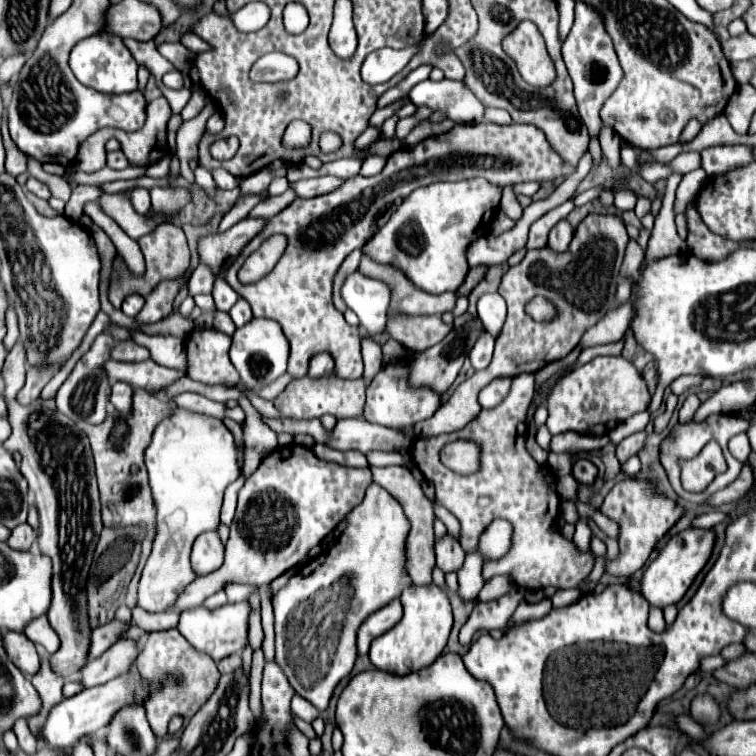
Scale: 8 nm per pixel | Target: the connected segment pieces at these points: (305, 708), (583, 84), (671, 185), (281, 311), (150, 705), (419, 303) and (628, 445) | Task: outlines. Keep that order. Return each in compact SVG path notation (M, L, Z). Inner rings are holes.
M299 695L293 697L293 701L291 701L291 711L297 713L301 719L305 719L305 721L309 721L309 723L311 723L315 717L319 717L319 711L317 711L309 701L303 701L303 697L299 697Z
M585 3L575 5L575 23L573 23L573 29L571 29L567 41L563 43L561 51L563 51L563 61L573 79L579 115L581 115L583 123L587 125L589 135L599 137L599 131L603 127L599 111L603 107L603 101L615 91L615 85L619 85L619 81L623 79L623 69L619 65L617 53L613 49L613 41L609 39L607 31L603 29L601 15L593 7L585 5Z
M677 173L667 179L663 207L661 207L657 219L655 219L655 227L651 231L651 239L649 239L649 245L647 245L647 257L645 257L643 265L649 259L675 255L685 247L685 241L681 241L677 231L675 231L675 213L673 213L675 187L679 185L679 181L681 181L681 175L677 175Z
M481 121L481 125L455 125L451 131L441 133L439 137L423 139L415 147L397 149L387 159L387 165L383 167L383 171L377 173L375 177L367 179L367 177L357 175L357 177L347 179L339 189L335 189L327 195L319 195L319 197L313 197L313 199L295 199L291 205L287 205L287 209L283 209L275 217L271 217L271 223L267 223L261 229L261 233L247 243L245 251L235 259L235 263L225 269L225 279L251 305L255 317L273 319L283 327L283 333L285 333L285 337L291 345L287 373L293 379L301 379L301 377L307 375L309 361L317 353L329 353L335 359L337 377L341 377L341 379L361 379L363 377L363 361L361 361L361 345L359 345L359 341L361 341L359 327L351 327L345 321L343 313L333 307L333 301L331 301L331 297L333 297L333 277L335 277L337 269L341 267L341 263L345 261L345 257L353 249L365 245L365 239L371 235L377 215L385 207L391 207L397 197L407 197L413 189L429 185L433 181L461 181L461 179L471 179L471 177L483 177L483 179L487 179L495 185L505 187L509 183L547 181L547 179L555 179L559 175L571 175L573 171L575 169L565 165L563 159L551 149L549 141L545 139L545 135L535 125L527 125L527 123L525 125L521 125L521 123L497 125L497 123L487 123L487 121ZM275 233L285 233L289 237L287 251L283 253L283 257L279 259L279 263L275 265L275 269L269 275L265 275L257 283L243 285L237 279L237 271L241 269L245 257L249 253L253 253L265 239L269 239Z
M177 629L151 633L147 643L143 645L143 651L137 657L135 667L147 681L157 681L163 675L169 675L169 679L163 681L165 685L159 691L151 693L145 703L145 711L151 717L149 721L153 733L159 737L167 733L167 723L173 715L183 715L185 719L191 719L201 709L201 705L207 703L207 697L215 693L215 685L219 685L221 677L215 661L205 653L199 653L195 647L191 647L189 641ZM177 675L181 675L183 679L177 681Z
M363 257L359 271L373 279L385 281L391 287L391 313L407 313L407 315L443 315L445 311L455 309L457 293L443 293L439 297L431 297L431 293L423 293L403 277L397 269L389 265L379 265L371 261L371 257Z
M645 430L641 431L641 433L635 433L635 435L631 435L631 437L627 437L627 439L623 439L619 445L617 445L617 459L619 459L619 463L623 465L629 457L633 457L633 455L637 455L642 451L645 446L647 434Z

